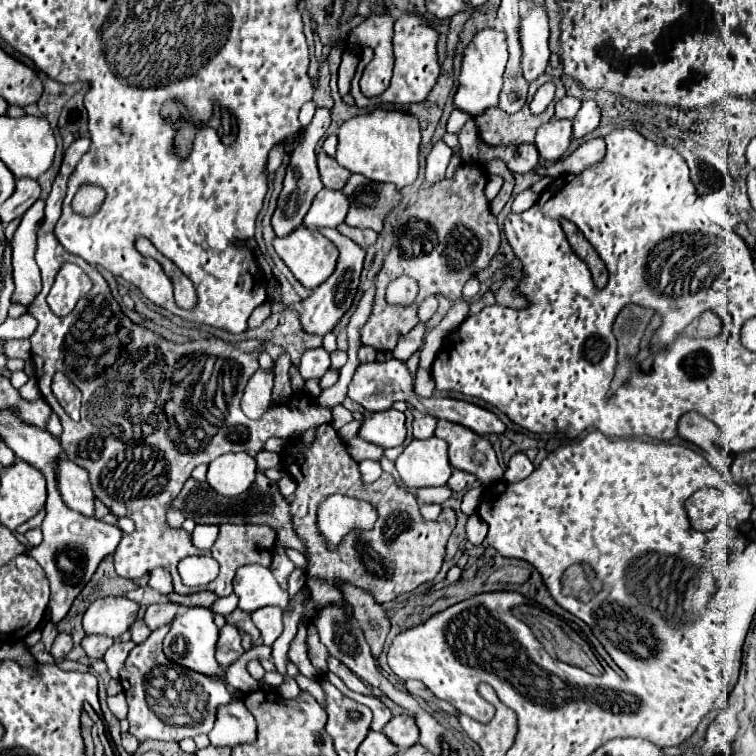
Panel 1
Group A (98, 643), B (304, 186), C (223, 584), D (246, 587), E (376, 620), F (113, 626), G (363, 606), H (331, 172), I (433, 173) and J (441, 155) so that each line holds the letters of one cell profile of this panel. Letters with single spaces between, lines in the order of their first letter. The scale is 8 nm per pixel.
A
B
C
D
E G
F
H
I J

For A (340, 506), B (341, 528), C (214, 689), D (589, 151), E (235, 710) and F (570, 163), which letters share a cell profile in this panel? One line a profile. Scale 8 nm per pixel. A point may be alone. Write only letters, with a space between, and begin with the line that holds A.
A B
C
D F
E

